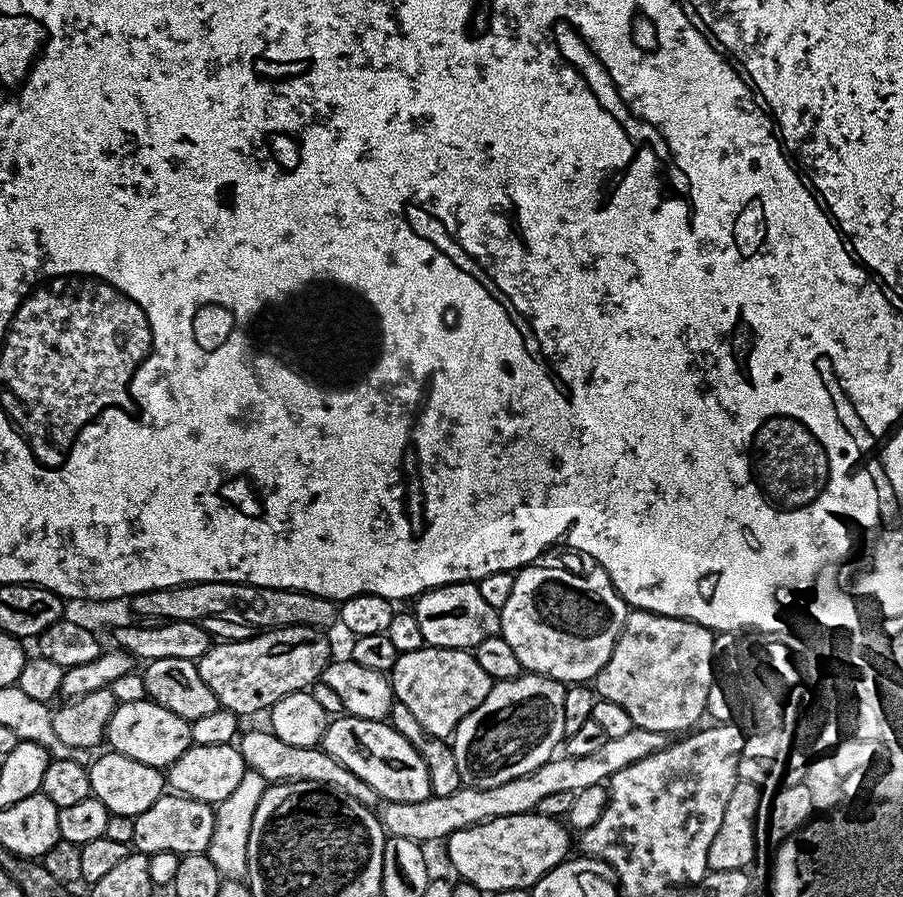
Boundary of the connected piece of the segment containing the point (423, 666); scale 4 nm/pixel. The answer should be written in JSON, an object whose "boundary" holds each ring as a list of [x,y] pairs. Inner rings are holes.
{"boundary":[[[423,647],[399,653],[390,673],[392,695],[430,735],[451,737],[457,726],[482,702],[493,681],[478,666],[475,655],[462,648]]]}

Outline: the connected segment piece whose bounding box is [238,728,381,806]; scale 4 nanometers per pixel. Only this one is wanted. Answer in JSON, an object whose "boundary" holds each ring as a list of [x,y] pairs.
{"boundary":[[[256,728],[253,732],[246,732],[238,740],[240,753],[245,765],[251,771],[262,774],[264,781],[301,780],[302,782],[322,782],[326,786],[337,788],[342,794],[350,794],[350,798],[354,798],[363,804],[376,806],[381,803],[380,795],[375,790],[370,786],[366,786],[366,782],[362,782],[362,778],[350,774],[350,770],[346,770],[346,766],[342,766],[334,758],[330,758],[330,754],[326,754],[323,747],[286,746],[286,742],[282,742],[282,738],[275,736],[271,730],[264,729],[263,732],[262,729]]]}

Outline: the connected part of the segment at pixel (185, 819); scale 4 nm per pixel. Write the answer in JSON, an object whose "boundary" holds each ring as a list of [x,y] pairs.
{"boundary":[[[175,794],[162,795],[158,798],[158,802],[154,802],[154,806],[150,806],[150,810],[146,810],[131,821],[131,847],[145,854],[153,852],[207,853],[208,843],[214,832],[215,817],[211,804]]]}

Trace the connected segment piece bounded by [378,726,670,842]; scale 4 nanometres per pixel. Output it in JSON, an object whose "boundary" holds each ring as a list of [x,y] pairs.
{"boundary":[[[633,727],[630,734],[623,738],[608,738],[594,754],[582,754],[582,758],[563,754],[551,758],[544,765],[538,766],[532,773],[504,782],[490,789],[460,787],[454,794],[445,796],[429,796],[422,802],[384,802],[379,805],[380,825],[388,836],[410,838],[417,842],[424,840],[447,841],[450,834],[458,830],[466,830],[475,824],[484,824],[494,818],[502,818],[510,814],[526,814],[535,812],[538,802],[549,794],[559,794],[562,790],[581,792],[586,786],[604,784],[612,779],[618,770],[626,770],[634,762],[642,762],[642,758],[650,758],[650,754],[658,754],[670,743],[669,733],[658,730],[642,730]]]}

